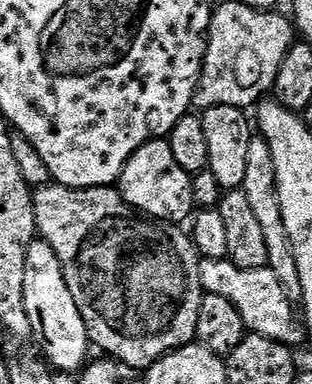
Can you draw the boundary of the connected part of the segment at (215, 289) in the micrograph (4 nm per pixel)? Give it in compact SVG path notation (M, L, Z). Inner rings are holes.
M230 259L204 260L199 267L200 282L208 294L223 297L241 315L244 326L257 335L265 335L274 341L290 342L295 333L293 303L281 287L281 279L270 267L265 269L242 269Z

